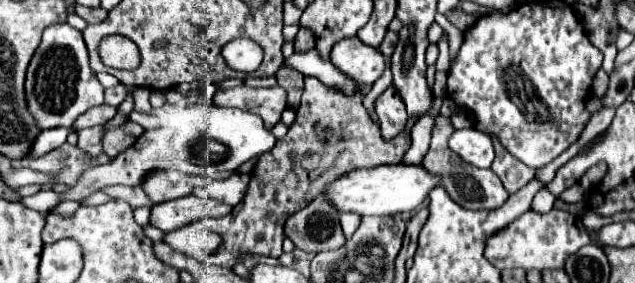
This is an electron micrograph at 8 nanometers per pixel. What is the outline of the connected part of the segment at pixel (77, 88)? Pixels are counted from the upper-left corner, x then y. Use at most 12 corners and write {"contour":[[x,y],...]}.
{"contour":[[43,31],[25,95],[39,129],[71,127],[103,89],[81,31]]}

